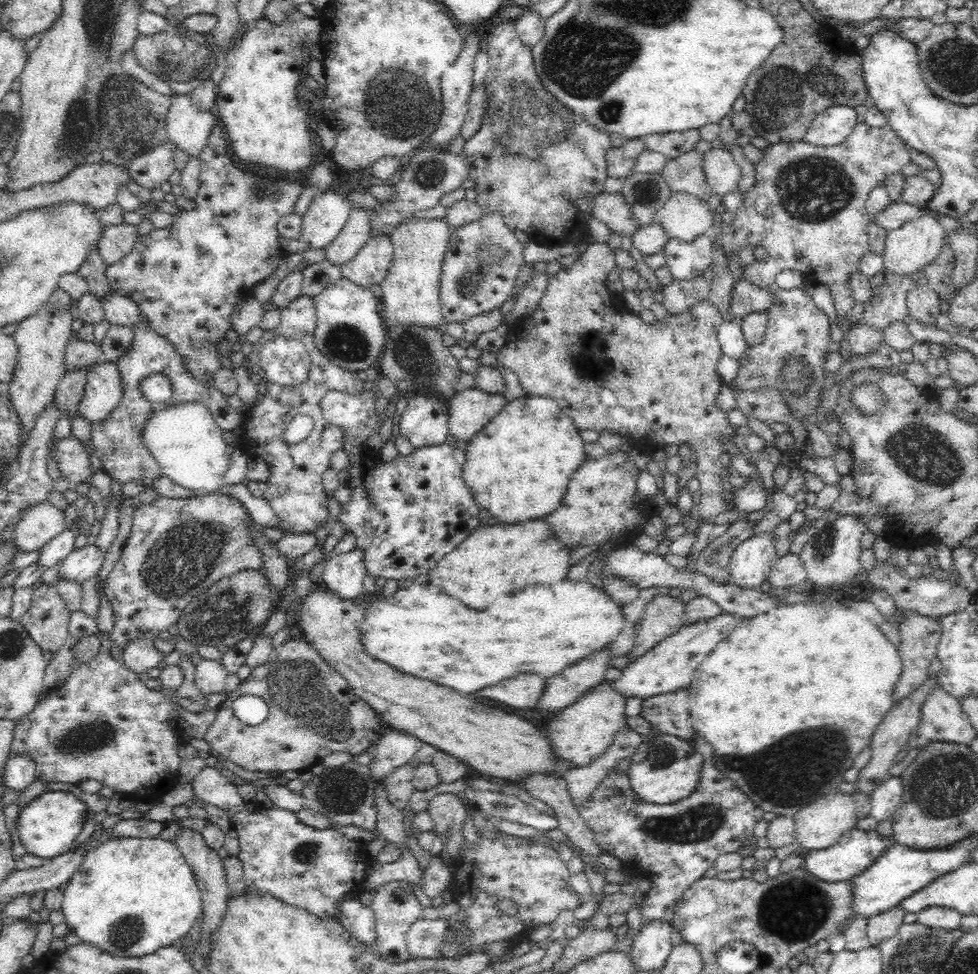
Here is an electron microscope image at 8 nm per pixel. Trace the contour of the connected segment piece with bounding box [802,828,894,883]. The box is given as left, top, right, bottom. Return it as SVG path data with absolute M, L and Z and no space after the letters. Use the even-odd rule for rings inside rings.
M858 828L850 829L828 848L820 850L805 850L804 869L817 879L826 882L850 881L854 876L862 874L868 866L872 866L880 856L892 846L894 840L880 836L875 830L864 831Z

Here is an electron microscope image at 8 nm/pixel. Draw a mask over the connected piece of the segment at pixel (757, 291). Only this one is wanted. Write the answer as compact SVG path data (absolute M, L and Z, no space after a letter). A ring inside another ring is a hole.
M738 280L732 285L729 296L729 312L733 318L743 318L751 312L762 312L772 302L772 289L752 285L746 280Z

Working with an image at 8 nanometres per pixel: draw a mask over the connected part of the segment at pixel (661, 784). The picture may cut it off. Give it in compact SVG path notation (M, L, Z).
M658 734L648 738L631 755L632 763L627 770L635 794L650 804L668 805L686 798L697 785L703 758L696 753L689 741L670 734Z

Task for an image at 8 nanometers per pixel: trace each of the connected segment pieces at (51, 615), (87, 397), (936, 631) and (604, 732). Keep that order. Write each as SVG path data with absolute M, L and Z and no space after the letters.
M43 584L32 594L30 608L22 615L20 623L43 651L55 652L66 642L70 614L57 588Z
M102 360L86 374L78 414L95 423L104 420L121 401L123 388L116 363Z
M918 613L902 616L899 631L900 645L897 647L897 651L902 660L902 673L900 673L900 680L896 682L896 688L892 694L894 704L911 696L914 690L919 690L929 678L930 660L936 657L936 649L941 635L939 622L935 621L935 617L922 616Z
M605 682L562 710L544 731L550 740L553 756L568 761L570 768L586 766L600 758L612 746L615 735L627 725L626 700L618 690Z

